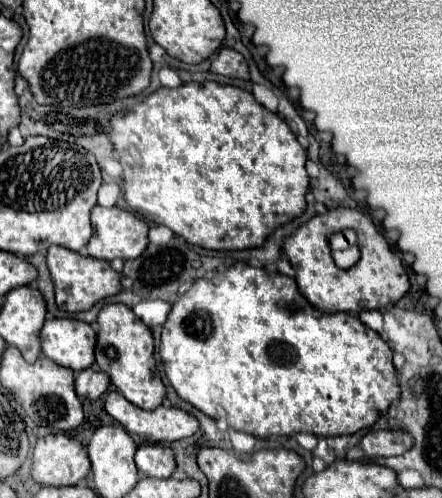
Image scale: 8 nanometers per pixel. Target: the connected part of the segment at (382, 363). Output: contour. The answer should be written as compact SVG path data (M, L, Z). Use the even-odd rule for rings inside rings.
M236 263L228 267L224 273L218 273L214 281L210 279L194 281L194 285L174 301L166 323L162 325L162 343L160 343L158 353L164 365L164 373L170 385L174 387L174 391L180 395L180 399L184 399L186 403L190 403L192 407L196 407L198 411L202 411L204 415L212 419L226 419L228 427L256 435L256 437L294 435L294 433L312 433L312 435L322 435L322 437L352 435L360 429L374 425L378 417L382 417L388 411L390 403L396 401L396 397L400 397L396 369L392 365L392 349L378 333L368 329L354 313L334 313L334 315L320 313L318 309L308 305L308 301L300 295L292 277L282 275L282 273L268 273L266 269L252 267L248 263Z

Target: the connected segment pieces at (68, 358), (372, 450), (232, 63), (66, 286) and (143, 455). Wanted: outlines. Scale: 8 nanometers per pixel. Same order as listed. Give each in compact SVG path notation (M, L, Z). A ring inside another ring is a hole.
M46 319L44 327L40 331L40 341L42 341L42 355L48 357L50 361L70 367L74 373L90 367L94 363L94 345L96 345L96 333L94 329L84 323L84 321L74 321L74 319Z
M370 431L358 443L358 449L362 449L368 459L400 455L408 447L412 447L412 437L404 431Z
M220 49L210 65L212 73L220 73L226 77L236 77L236 79L248 79L248 65L246 59L234 51L234 49Z
M60 245L48 247L46 255L48 271L54 281L54 295L56 295L56 305L58 309L66 313L78 313L78 311L88 311L94 303L102 301L104 297L116 295L120 291L120 273L112 271L108 261L100 261L76 251L70 251Z
M156 443L140 445L136 451L136 467L140 473L146 473L148 477L166 479L172 475L176 467L172 449L156 445Z

